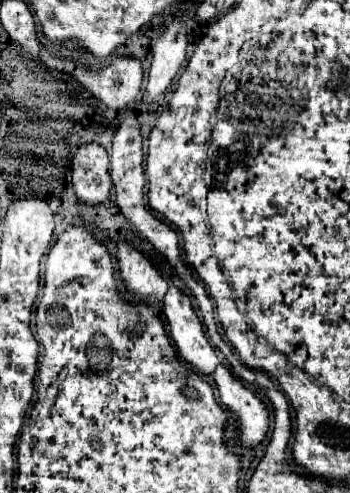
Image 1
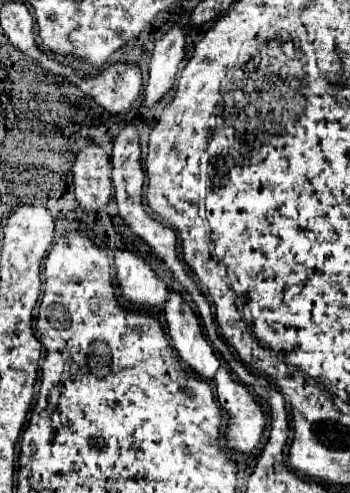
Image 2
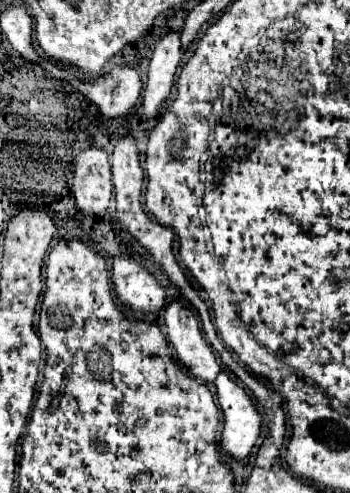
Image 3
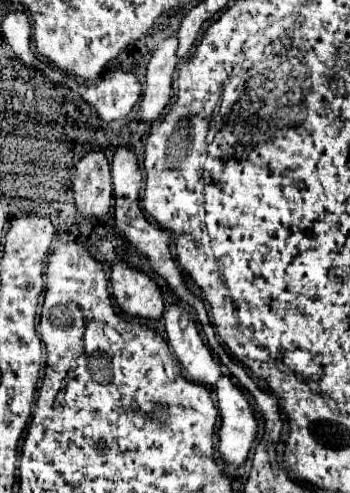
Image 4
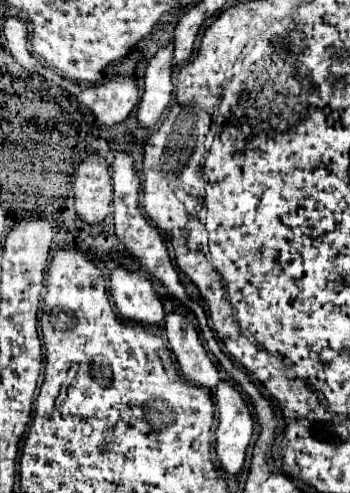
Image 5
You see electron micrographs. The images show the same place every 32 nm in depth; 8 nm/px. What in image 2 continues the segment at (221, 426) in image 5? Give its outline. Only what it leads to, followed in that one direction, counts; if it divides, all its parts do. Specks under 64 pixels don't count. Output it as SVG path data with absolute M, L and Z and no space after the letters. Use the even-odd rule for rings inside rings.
M220 366L216 372L216 390L222 408L230 414L230 428L236 442L228 442L230 448L246 454L256 448L266 428L266 414L258 398L234 376Z

